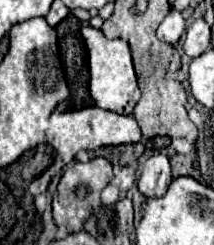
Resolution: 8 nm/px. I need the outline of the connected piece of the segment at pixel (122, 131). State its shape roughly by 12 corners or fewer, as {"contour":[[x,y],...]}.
{"contour":[[99,107],[55,111],[55,161],[31,185],[41,195],[85,149],[141,141],[133,115]]}

